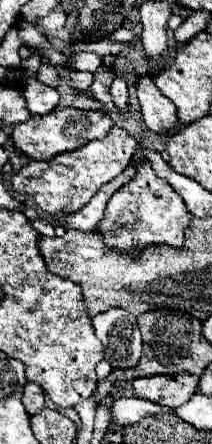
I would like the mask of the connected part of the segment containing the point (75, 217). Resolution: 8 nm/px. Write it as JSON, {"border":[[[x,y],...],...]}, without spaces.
{"border":[[[128,166],[120,176],[116,176],[116,180],[104,184],[104,186],[92,196],[92,200],[90,200],[84,208],[80,208],[80,210],[76,210],[76,212],[58,212],[58,214],[54,216],[56,222],[62,224],[64,228],[74,228],[74,230],[82,230],[82,232],[92,232],[92,230],[96,228],[96,224],[102,220],[102,216],[104,216],[104,206],[106,206],[106,202],[110,200],[110,196],[112,196],[122,184],[126,184],[126,180],[128,180],[132,174],[134,174],[134,168]]]}

